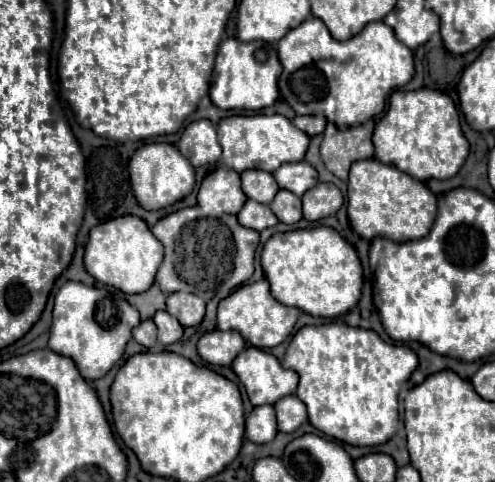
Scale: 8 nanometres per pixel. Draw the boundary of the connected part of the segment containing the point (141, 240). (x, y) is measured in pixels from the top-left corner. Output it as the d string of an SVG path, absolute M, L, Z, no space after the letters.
M123 215L123 217L111 219L107 223L101 223L101 225L93 227L91 233L89 233L89 243L85 245L85 269L87 269L87 273L93 275L97 281L101 281L105 285L111 285L111 287L117 287L125 293L147 291L155 281L155 273L161 265L161 259L163 259L161 241L151 233L147 223L141 217L135 217L135 215Z

